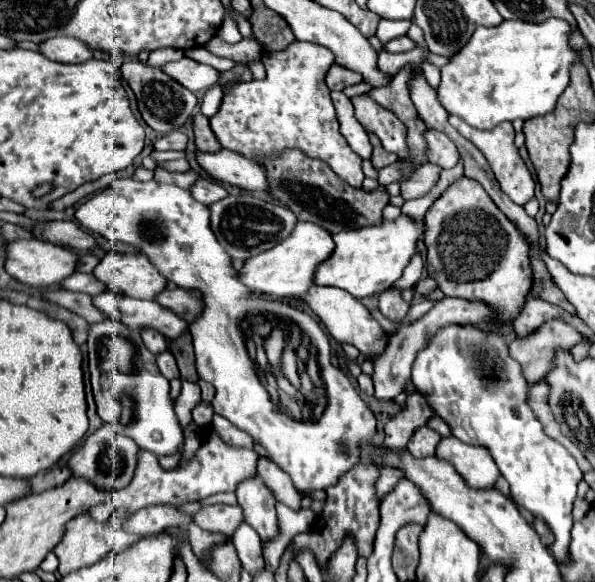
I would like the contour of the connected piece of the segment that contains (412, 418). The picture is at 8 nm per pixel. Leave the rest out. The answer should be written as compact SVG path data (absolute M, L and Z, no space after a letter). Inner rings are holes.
M414 391L406 399L406 407L386 423L386 427L384 427L384 431L386 431L384 449L398 453L398 455L404 453L412 433L418 427L424 427L428 423L428 419L434 417L434 415L436 413L428 405L428 399L420 391ZM422 405L424 405L424 409L422 409Z

